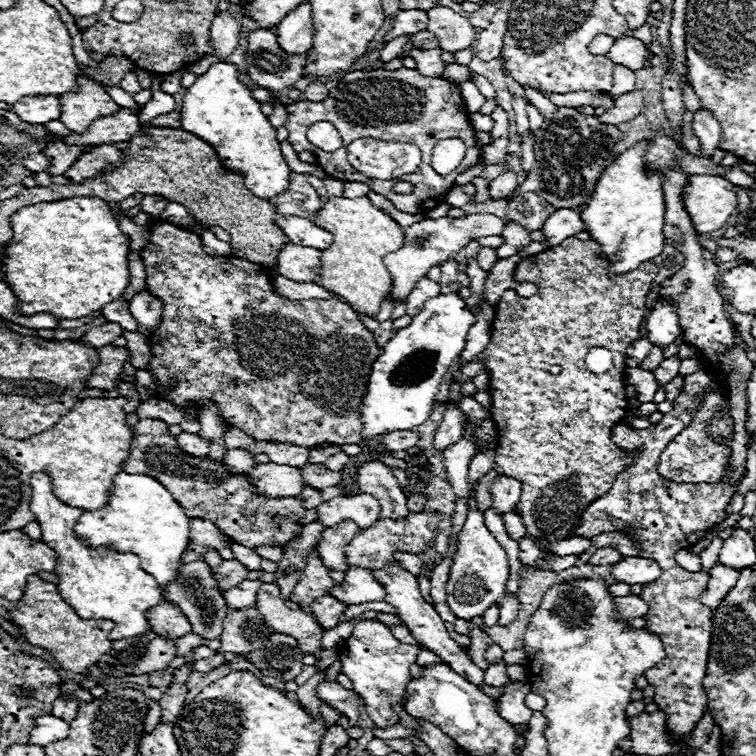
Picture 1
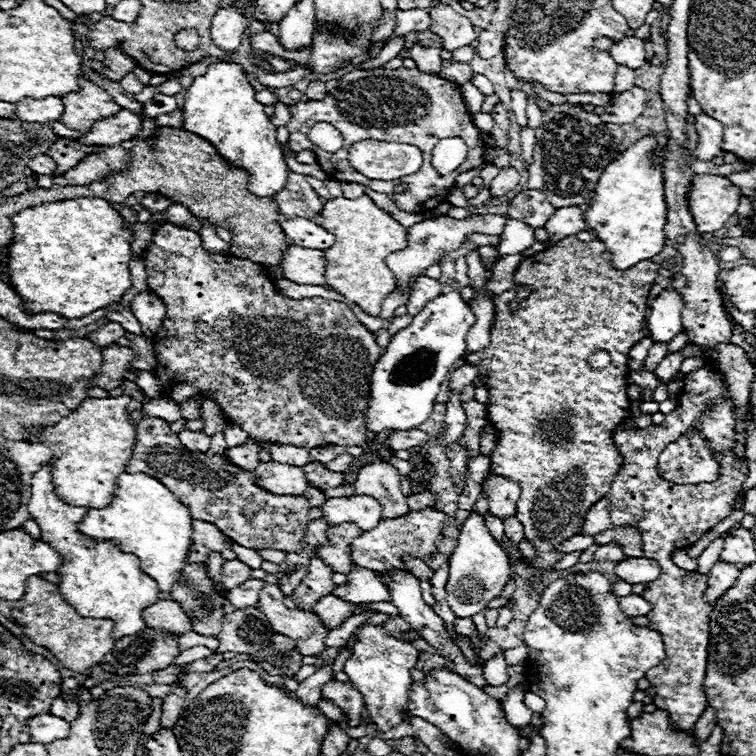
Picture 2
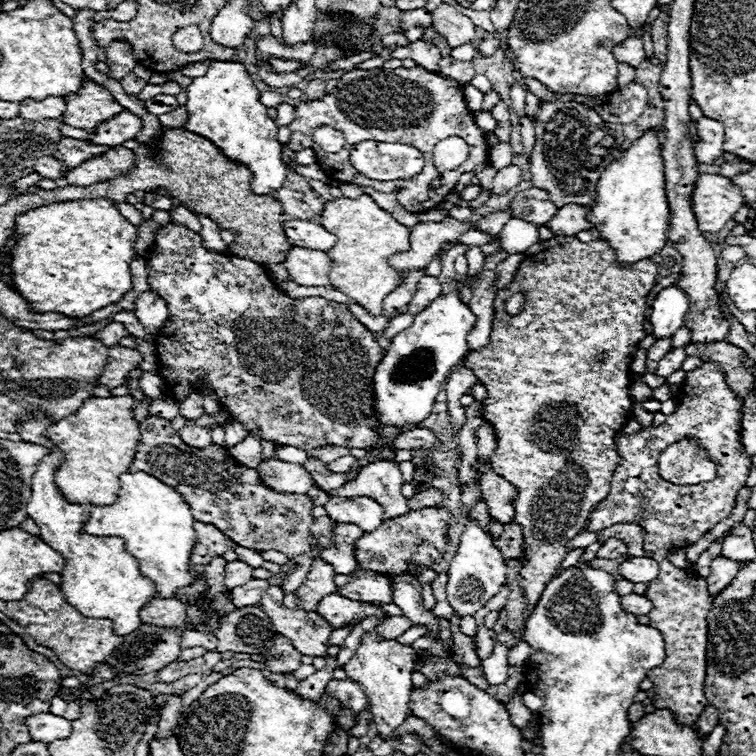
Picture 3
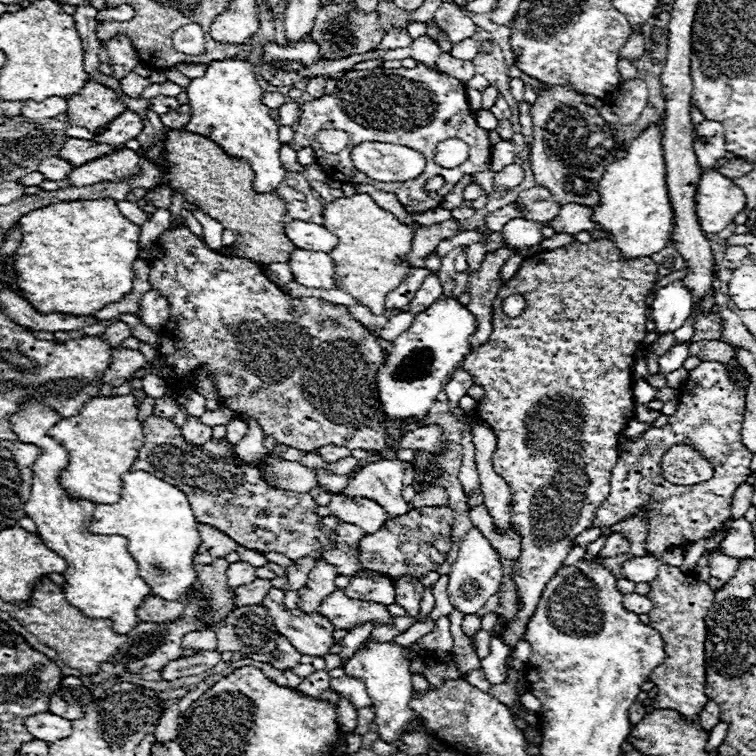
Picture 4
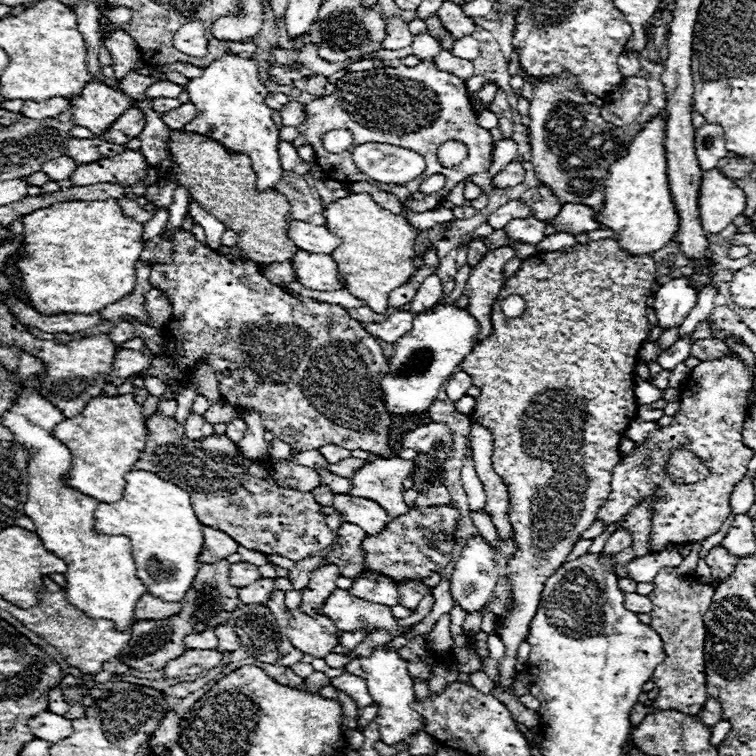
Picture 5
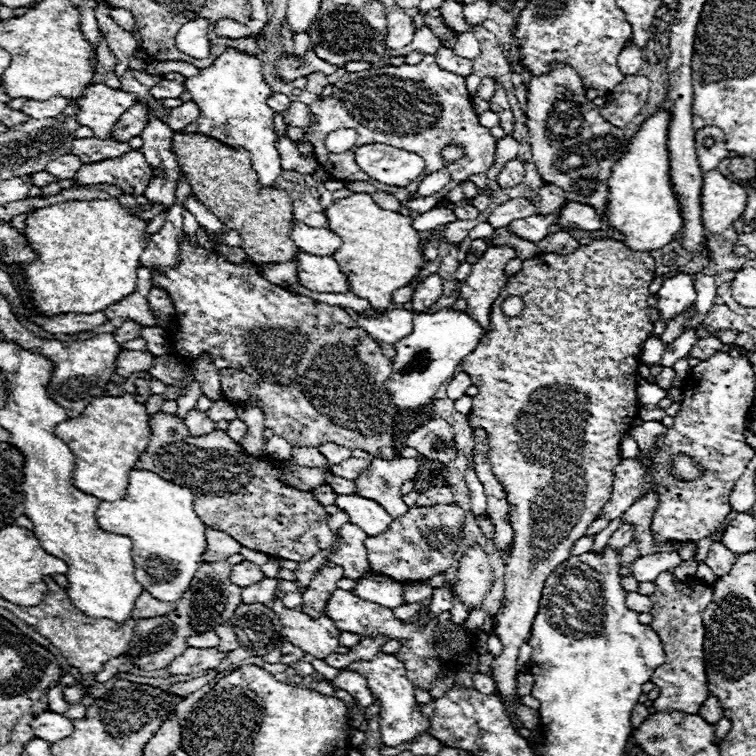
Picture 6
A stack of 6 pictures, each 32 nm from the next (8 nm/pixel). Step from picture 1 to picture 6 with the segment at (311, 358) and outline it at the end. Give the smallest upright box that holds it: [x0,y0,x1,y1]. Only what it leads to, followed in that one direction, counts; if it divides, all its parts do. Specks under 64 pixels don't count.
[152,234,398,460]

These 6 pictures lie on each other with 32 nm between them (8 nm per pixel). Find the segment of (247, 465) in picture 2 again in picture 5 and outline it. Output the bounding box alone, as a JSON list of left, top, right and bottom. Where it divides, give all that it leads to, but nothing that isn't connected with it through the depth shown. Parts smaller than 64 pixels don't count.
[236,412,268,460]

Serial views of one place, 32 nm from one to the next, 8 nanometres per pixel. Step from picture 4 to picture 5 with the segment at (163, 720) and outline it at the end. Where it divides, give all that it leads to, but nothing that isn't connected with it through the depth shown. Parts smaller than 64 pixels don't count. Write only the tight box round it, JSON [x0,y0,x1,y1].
[150,708,180,750]

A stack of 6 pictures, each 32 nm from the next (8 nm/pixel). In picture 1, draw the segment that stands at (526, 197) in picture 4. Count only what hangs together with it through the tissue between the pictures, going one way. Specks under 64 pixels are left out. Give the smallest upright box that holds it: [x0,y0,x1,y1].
[506,192,556,232]

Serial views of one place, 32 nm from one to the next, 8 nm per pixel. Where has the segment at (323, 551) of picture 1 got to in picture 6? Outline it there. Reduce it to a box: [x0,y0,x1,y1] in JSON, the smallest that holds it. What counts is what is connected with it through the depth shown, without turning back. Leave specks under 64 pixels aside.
[328,522,370,580]

